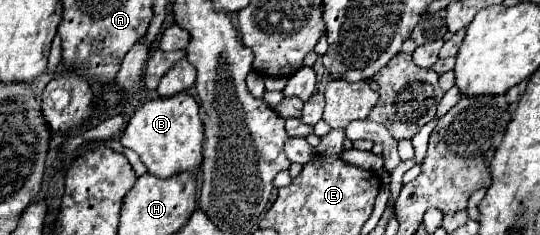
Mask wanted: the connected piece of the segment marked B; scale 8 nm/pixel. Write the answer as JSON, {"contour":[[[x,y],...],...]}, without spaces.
{"contour":[[[187,92],[145,102],[123,130],[121,144],[137,152],[147,170],[159,178],[169,178],[185,170],[199,174],[199,164],[203,160],[203,122],[197,102]]]}

